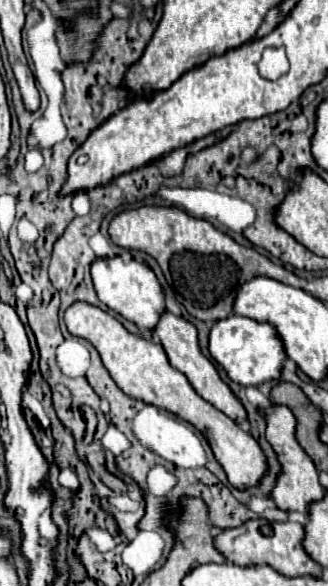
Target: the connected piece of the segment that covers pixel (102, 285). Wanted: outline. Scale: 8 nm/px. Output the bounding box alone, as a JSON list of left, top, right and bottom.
[90,255,166,329]

